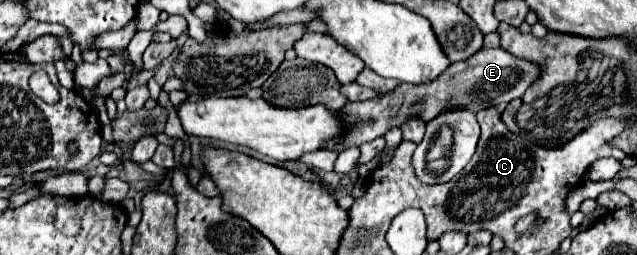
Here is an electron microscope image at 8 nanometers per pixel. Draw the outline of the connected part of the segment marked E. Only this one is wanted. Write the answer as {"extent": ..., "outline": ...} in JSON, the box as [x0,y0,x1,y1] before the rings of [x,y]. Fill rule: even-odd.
{"extent":[326,47,540,151],"outline":[[[482,47],[476,55],[466,61],[452,63],[438,79],[422,85],[398,85],[394,91],[382,95],[380,99],[360,101],[360,103],[346,103],[340,111],[344,119],[344,139],[340,143],[328,143],[326,149],[342,151],[346,147],[360,147],[360,143],[368,143],[376,139],[376,135],[384,135],[390,127],[400,127],[404,115],[420,115],[424,121],[436,117],[440,111],[448,107],[472,107],[472,111],[480,111],[484,107],[510,103],[524,95],[526,87],[540,79],[538,63],[528,59],[520,59],[510,51],[486,49]]]}

